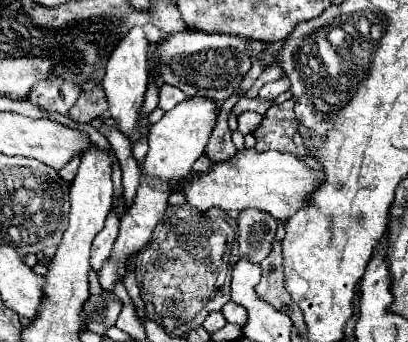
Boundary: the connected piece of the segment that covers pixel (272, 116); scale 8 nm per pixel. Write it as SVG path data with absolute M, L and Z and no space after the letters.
M285 100L281 104L273 104L265 116L259 128L253 132L257 144L257 152L265 150L285 150L297 156L307 156L305 140L299 132L297 118L293 114L293 100Z

